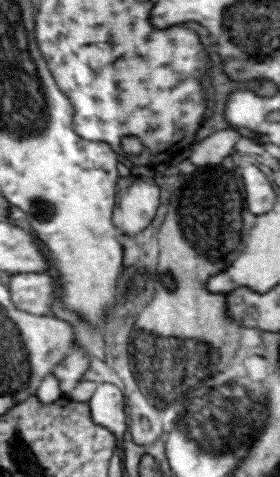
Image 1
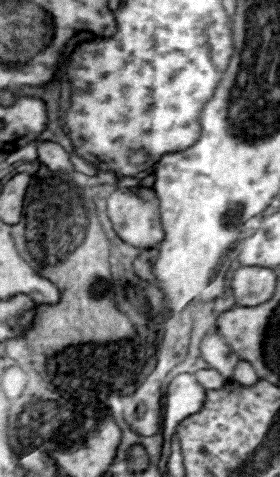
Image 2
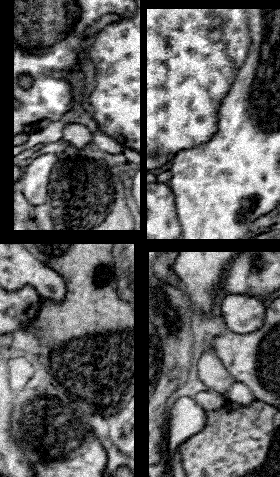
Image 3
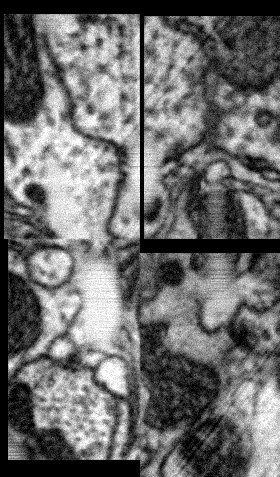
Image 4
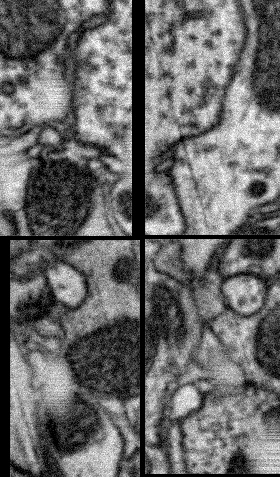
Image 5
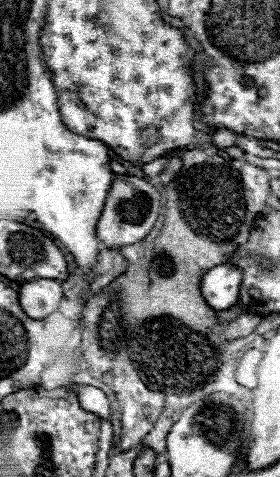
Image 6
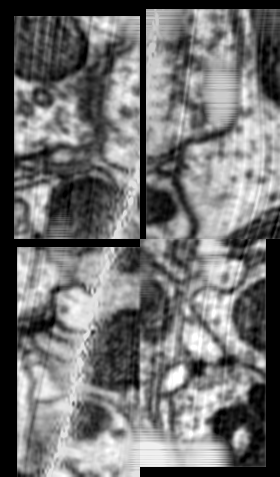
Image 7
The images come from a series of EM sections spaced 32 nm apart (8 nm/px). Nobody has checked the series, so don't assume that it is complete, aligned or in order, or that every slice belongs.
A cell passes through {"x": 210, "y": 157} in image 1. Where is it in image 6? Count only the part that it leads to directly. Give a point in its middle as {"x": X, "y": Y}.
{"x": 222, "y": 138}

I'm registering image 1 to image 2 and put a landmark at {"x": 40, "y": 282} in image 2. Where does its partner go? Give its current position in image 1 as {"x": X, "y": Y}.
{"x": 224, "y": 273}

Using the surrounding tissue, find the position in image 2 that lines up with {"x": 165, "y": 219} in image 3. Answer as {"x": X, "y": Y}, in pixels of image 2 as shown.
{"x": 150, "y": 225}

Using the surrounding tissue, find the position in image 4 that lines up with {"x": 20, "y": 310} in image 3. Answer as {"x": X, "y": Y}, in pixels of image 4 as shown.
{"x": 251, "y": 334}

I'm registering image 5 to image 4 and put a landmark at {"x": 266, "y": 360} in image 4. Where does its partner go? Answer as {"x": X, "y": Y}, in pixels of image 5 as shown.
{"x": 18, "y": 333}

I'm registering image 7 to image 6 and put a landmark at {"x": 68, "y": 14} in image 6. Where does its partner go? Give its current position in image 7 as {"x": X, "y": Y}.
{"x": 217, "y": 14}

